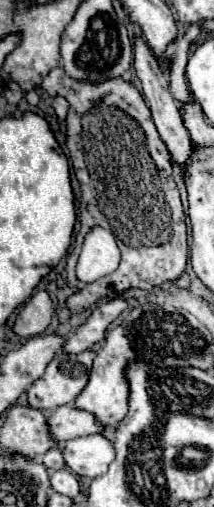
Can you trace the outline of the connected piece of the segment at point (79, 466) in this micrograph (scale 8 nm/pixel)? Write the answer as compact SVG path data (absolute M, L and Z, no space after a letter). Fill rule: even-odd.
M87 435L67 441L63 447L63 459L79 477L95 479L105 475L109 463L115 459L115 451L109 439L101 435Z

